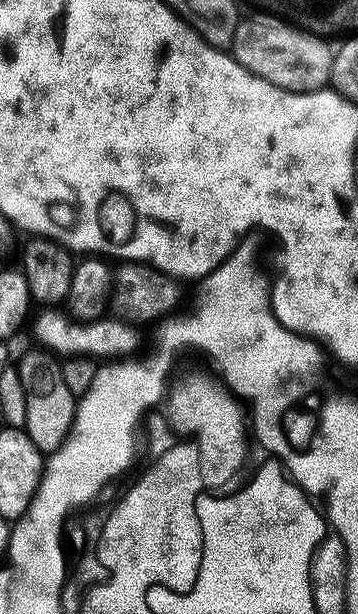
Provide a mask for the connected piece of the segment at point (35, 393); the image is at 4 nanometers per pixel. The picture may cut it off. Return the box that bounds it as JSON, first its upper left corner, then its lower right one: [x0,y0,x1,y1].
[16,349,76,453]

